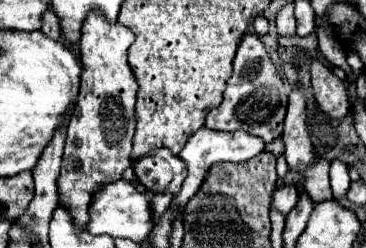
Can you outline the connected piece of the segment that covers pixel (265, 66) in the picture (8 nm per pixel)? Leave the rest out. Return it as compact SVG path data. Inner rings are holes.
M245 33L237 55L233 59L233 75L227 81L223 103L209 111L205 127L213 131L249 131L261 137L265 143L283 135L283 119L287 113L287 93L289 87L283 83L277 67L269 59L269 53L255 33Z

